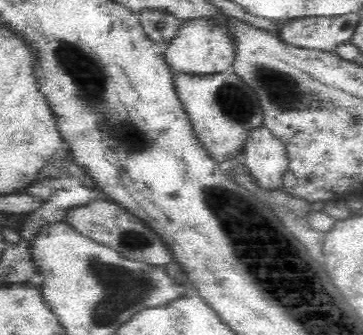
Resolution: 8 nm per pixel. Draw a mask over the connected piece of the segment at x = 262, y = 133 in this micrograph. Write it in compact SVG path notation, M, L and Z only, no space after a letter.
M262 126L250 133L243 152L242 166L260 192L278 191L283 187L283 176L288 164L286 149L266 127Z

